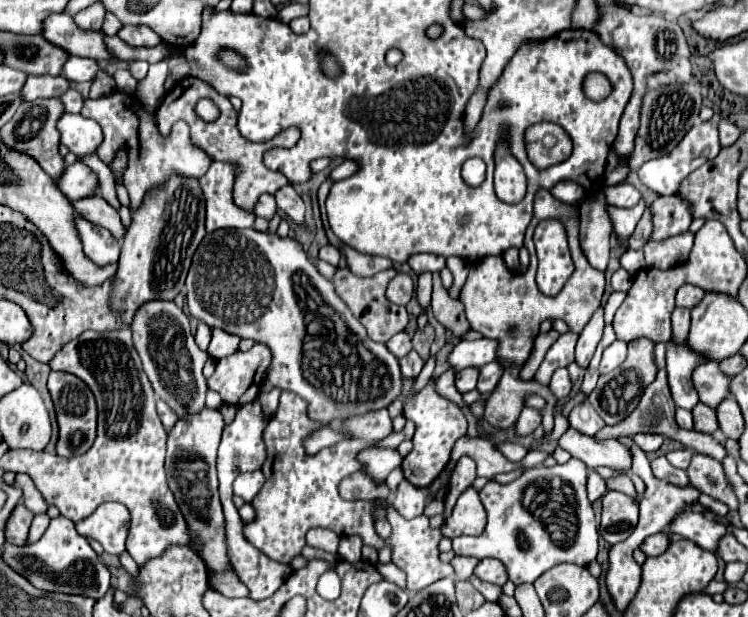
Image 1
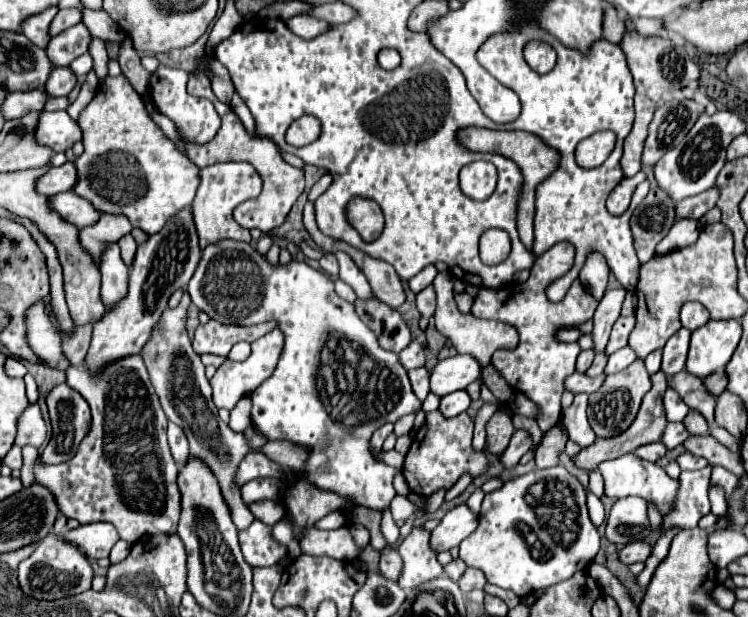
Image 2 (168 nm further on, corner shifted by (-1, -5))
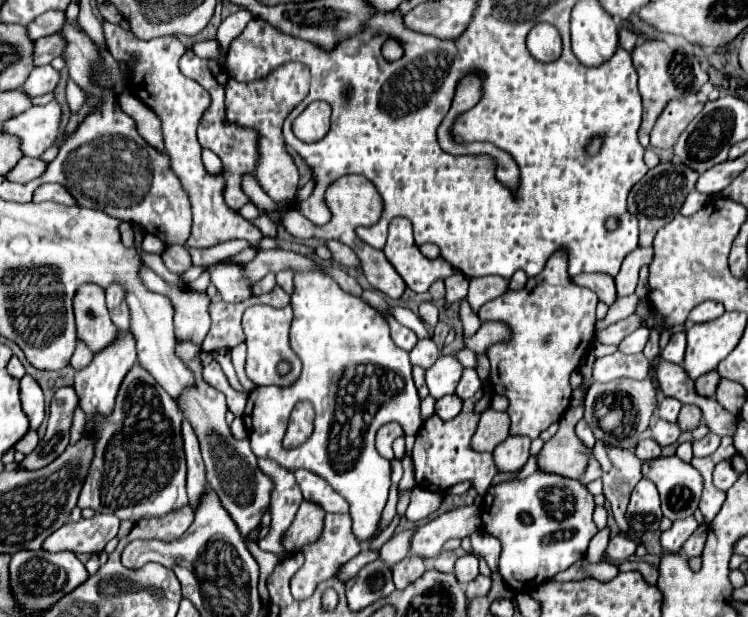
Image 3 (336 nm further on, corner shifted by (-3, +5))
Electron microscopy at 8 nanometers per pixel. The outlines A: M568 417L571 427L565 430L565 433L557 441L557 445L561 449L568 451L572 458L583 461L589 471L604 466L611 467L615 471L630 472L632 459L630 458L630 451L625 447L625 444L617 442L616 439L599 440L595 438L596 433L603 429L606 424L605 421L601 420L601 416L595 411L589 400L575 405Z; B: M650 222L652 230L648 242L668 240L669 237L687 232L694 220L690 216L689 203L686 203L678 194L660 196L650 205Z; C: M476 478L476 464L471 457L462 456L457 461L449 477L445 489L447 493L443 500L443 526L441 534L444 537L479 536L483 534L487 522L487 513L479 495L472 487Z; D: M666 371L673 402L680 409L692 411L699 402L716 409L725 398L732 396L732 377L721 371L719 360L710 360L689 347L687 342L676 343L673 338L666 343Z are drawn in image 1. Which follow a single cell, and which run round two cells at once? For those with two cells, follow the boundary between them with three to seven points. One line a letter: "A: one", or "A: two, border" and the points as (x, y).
A: two, border (571, 428), (576, 428), (585, 434), (594, 436)
B: one
C: two, border (470, 486), (456, 499), (450, 514), (445, 520)
D: two, border (709, 360), (700, 364), (692, 372), (691, 376), (692, 384), (700, 401)

